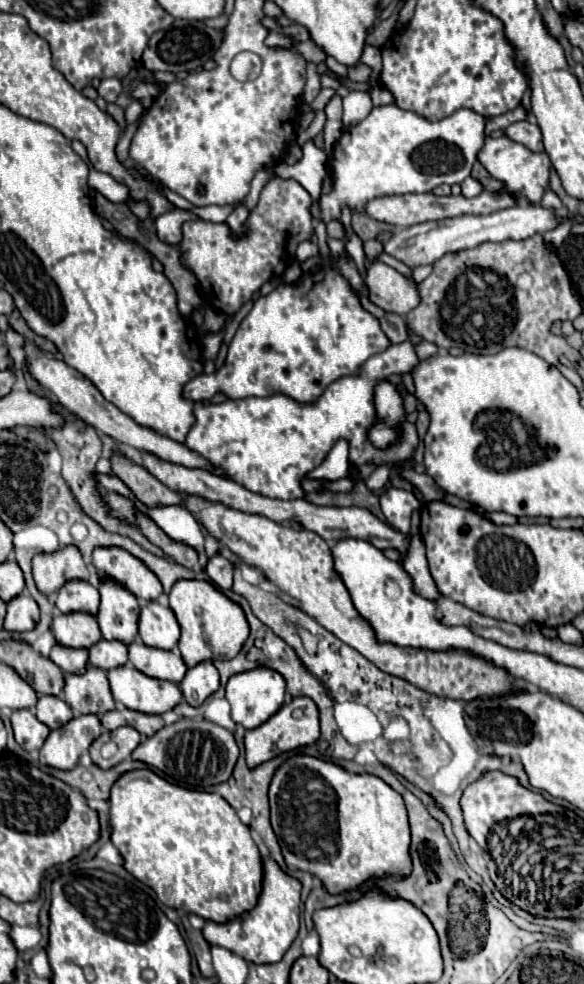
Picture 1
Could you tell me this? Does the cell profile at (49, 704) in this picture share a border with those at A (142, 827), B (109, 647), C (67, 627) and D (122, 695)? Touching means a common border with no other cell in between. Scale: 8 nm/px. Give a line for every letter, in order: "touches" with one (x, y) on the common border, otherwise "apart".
A: apart
B: apart
C: apart
D: apart

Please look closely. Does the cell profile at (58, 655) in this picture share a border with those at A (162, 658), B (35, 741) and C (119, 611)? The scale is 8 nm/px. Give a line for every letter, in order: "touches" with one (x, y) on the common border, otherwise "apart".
A: apart
B: apart
C: apart

